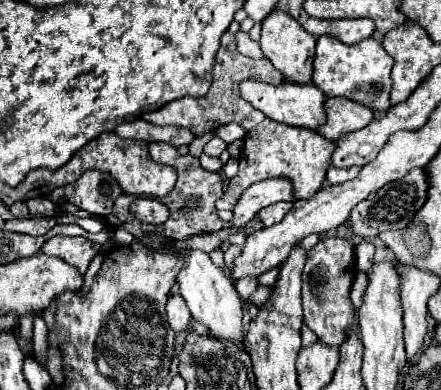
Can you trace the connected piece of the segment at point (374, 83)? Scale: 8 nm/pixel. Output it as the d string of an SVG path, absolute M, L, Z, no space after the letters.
M323 35L317 39L317 51L313 61L313 85L317 85L325 93L325 97L343 95L375 111L385 111L391 107L391 67L393 59L375 39L365 39L357 45L345 45L335 37Z

